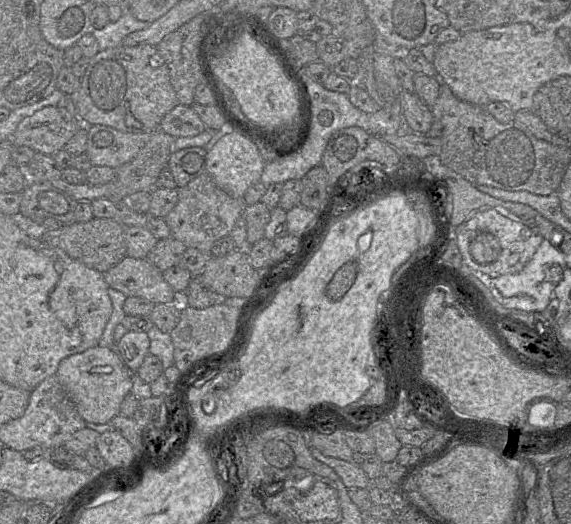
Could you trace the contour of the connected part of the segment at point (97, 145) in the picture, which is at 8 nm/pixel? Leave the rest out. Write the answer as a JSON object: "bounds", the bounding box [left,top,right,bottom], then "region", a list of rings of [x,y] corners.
{"bounds":[86,125,150,168],"region":[[[87,125],[86,155],[93,166],[118,168],[131,161],[150,139],[150,133],[123,132],[106,125]]]}

